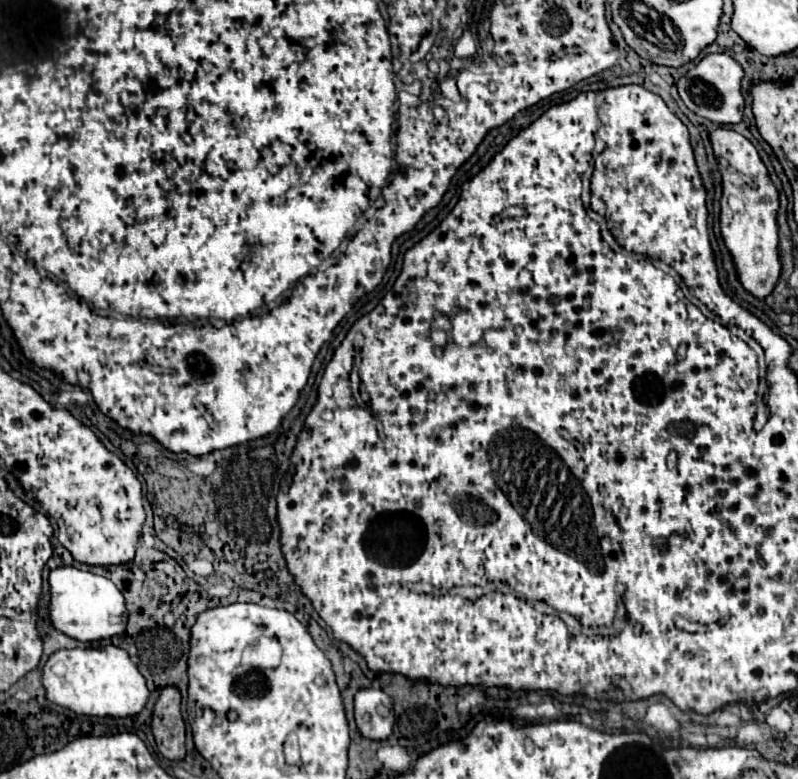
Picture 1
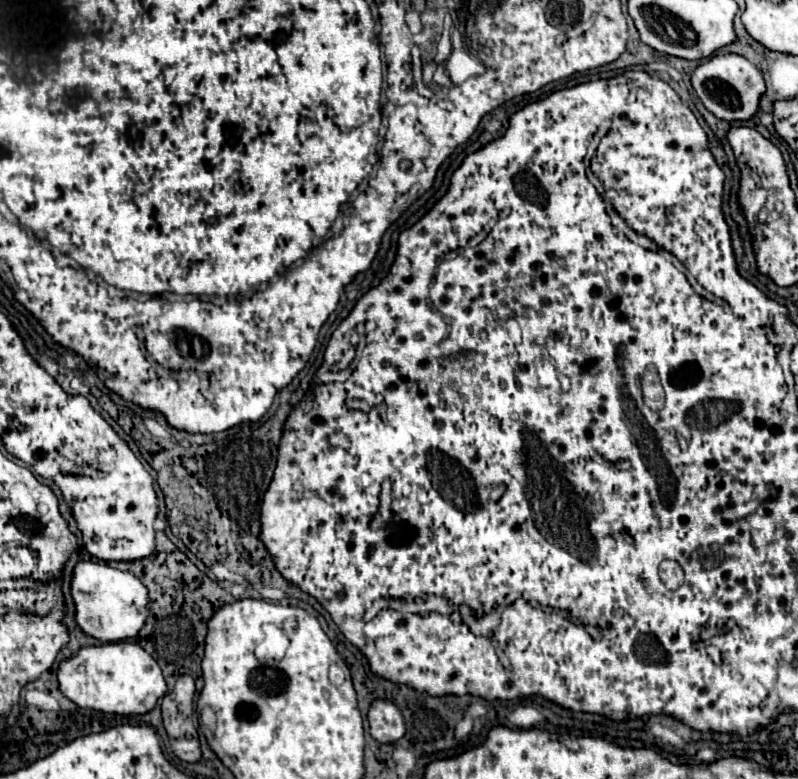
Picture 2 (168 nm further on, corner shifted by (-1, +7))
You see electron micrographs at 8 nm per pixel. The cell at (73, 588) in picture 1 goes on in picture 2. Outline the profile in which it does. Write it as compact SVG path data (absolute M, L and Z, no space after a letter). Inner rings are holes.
M78 562L72 572L70 596L76 606L74 620L84 634L100 642L132 638L144 626L148 616L148 590L130 572L116 570L106 562Z

